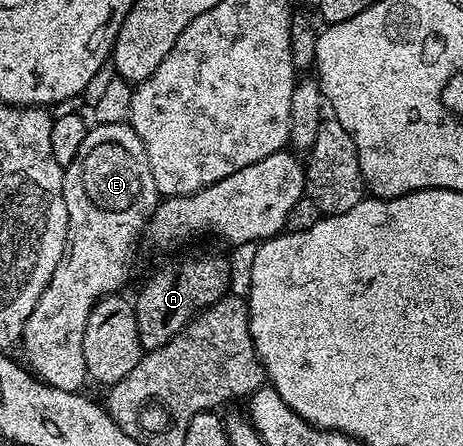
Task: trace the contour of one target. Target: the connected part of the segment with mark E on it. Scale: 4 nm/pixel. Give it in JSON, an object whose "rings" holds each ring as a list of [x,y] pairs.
{"rings":[[[129,122],[91,126],[84,137],[84,145],[80,145],[80,153],[76,153],[76,161],[63,170],[62,188],[64,205],[68,209],[66,248],[60,265],[56,265],[56,273],[52,273],[52,281],[48,281],[44,293],[40,293],[40,301],[36,301],[36,309],[32,309],[24,325],[20,347],[26,350],[29,368],[42,382],[56,389],[81,392],[82,382],[88,379],[84,365],[84,329],[88,329],[88,317],[99,299],[123,290],[121,287],[134,263],[134,246],[142,231],[144,235],[147,230],[160,196],[144,141],[140,141]]]}

